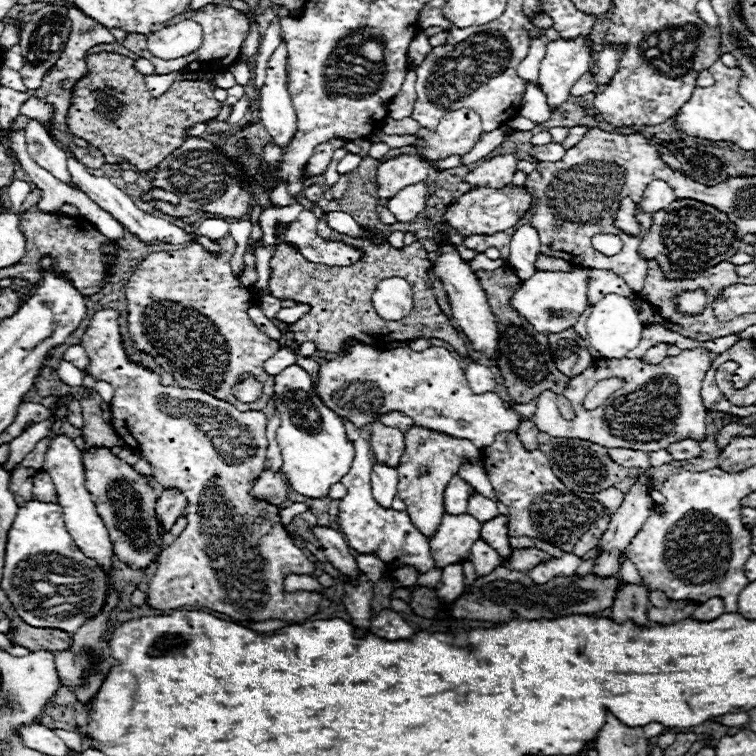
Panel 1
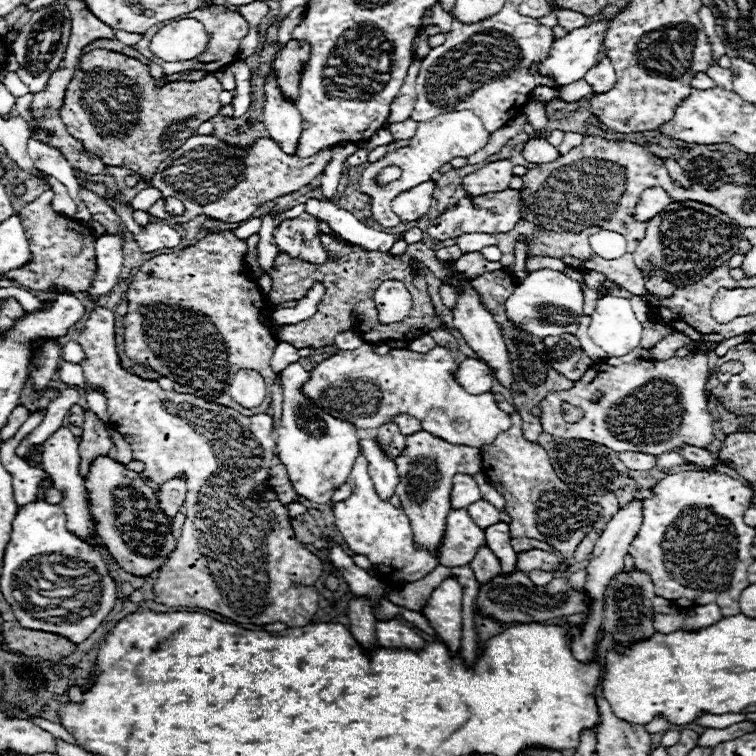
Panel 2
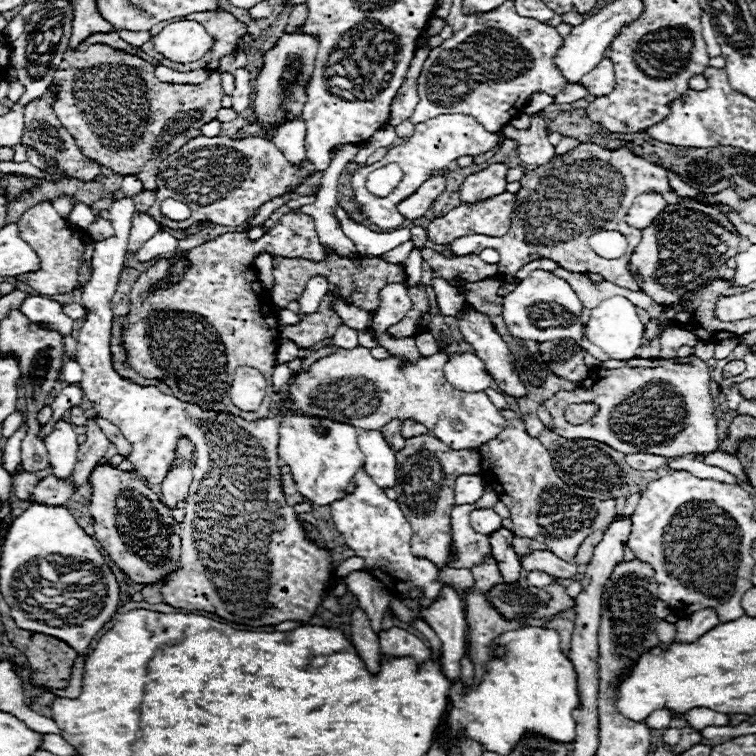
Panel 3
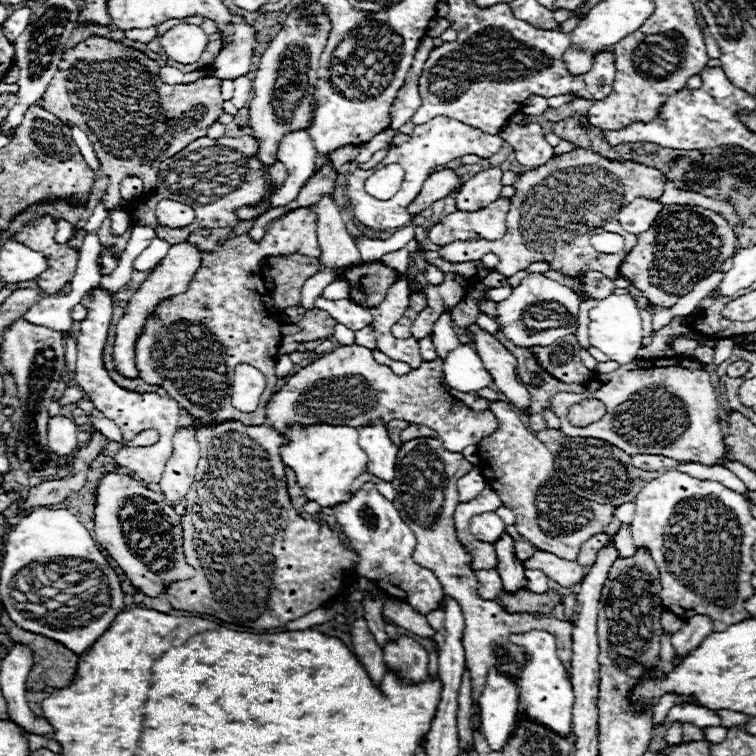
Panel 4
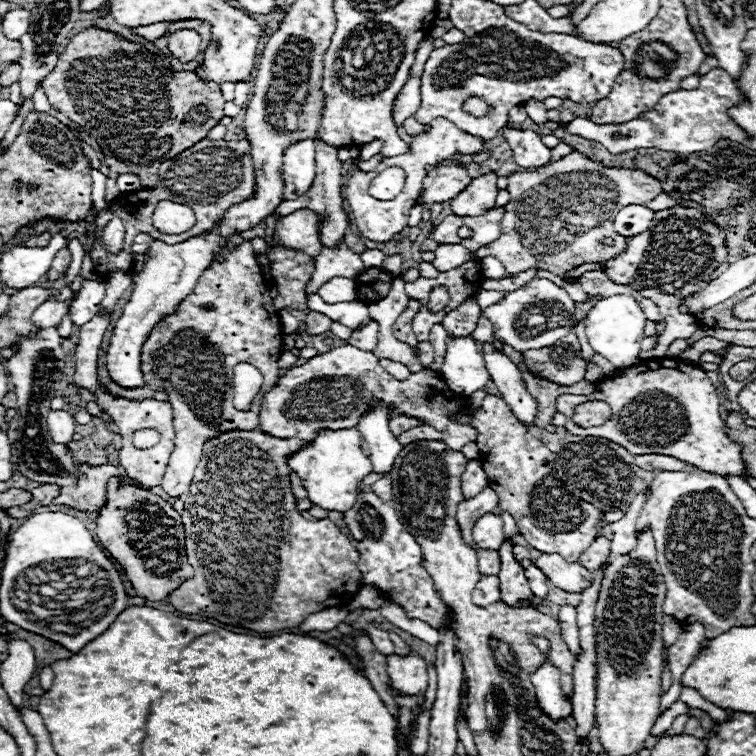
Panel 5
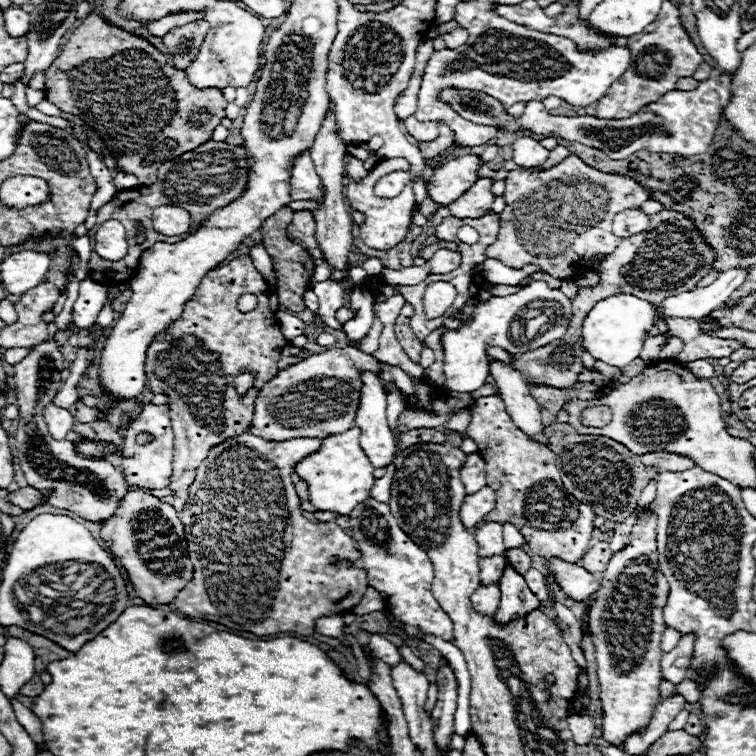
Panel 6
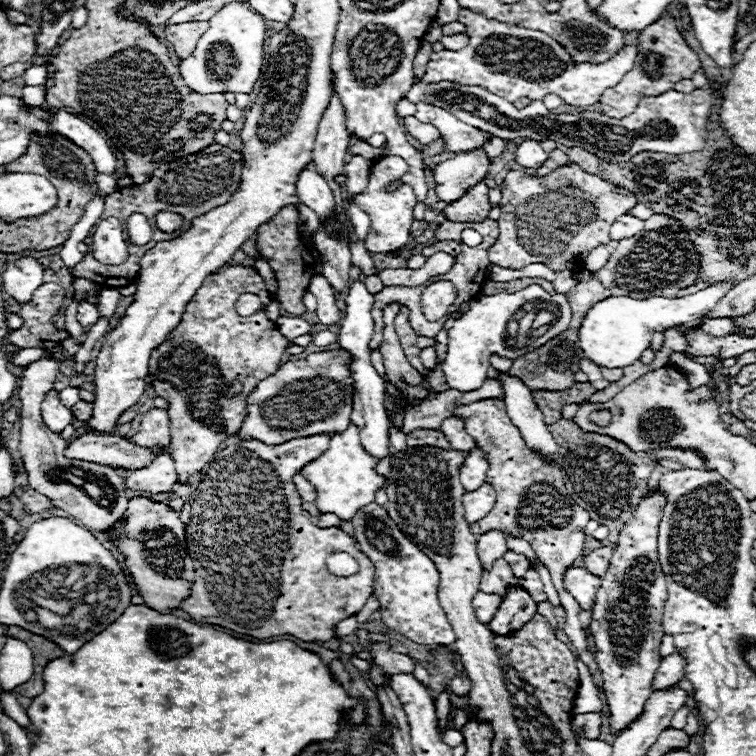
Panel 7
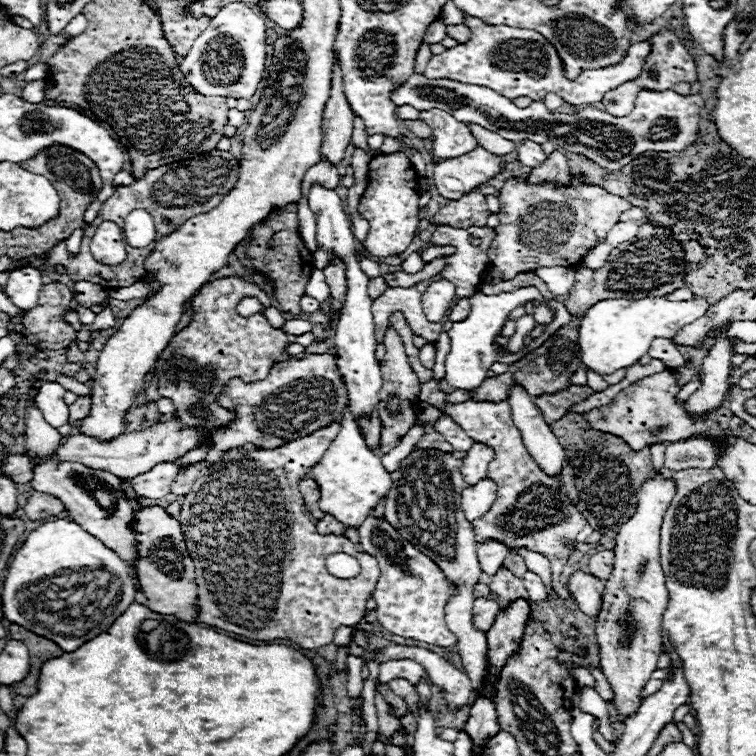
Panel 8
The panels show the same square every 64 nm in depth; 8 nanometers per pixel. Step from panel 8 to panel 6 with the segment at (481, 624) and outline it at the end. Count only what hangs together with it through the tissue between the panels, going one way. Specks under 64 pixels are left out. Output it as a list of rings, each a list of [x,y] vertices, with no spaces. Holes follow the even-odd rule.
[[[492,584],[488,588],[478,588],[472,594],[472,604],[476,612],[482,612],[486,616],[492,616],[500,604],[500,588],[498,584]]]

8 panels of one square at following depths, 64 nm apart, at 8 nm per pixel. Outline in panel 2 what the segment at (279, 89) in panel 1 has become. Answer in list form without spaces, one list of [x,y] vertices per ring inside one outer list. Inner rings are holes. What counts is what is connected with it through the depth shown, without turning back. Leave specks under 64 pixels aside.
[[[297,6],[292,12],[283,20],[279,29],[279,47],[278,50],[285,46],[288,40],[291,39],[293,29],[299,25],[305,15],[305,7]],[[266,80],[264,84],[264,124],[270,132],[270,138],[290,156],[296,154],[298,140],[302,134],[302,118],[300,112],[282,98],[274,80]]]

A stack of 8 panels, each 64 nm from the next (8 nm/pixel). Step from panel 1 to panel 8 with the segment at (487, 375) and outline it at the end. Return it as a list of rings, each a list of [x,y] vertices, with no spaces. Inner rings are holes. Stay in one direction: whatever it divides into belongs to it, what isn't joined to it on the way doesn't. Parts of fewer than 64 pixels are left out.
[[[518,288],[514,292],[502,292],[502,294],[496,294],[496,296],[486,296],[486,294],[476,292],[470,298],[470,304],[472,304],[472,308],[470,308],[468,318],[462,320],[462,322],[454,322],[452,328],[448,330],[450,352],[446,356],[446,382],[456,390],[474,390],[474,388],[478,388],[478,384],[482,384],[482,380],[486,380],[486,372],[490,370],[490,366],[494,362],[500,362],[500,364],[518,362],[522,356],[526,356],[528,352],[532,352],[538,346],[542,346],[546,342],[546,338],[550,338],[558,328],[562,328],[566,322],[570,322],[570,314],[568,314],[566,306],[560,304],[558,300],[544,300],[542,294],[536,288]],[[526,302],[540,302],[540,304],[552,308],[554,310],[554,320],[550,324],[546,324],[546,330],[544,330],[542,336],[534,338],[528,346],[524,346],[516,354],[498,350],[498,344],[494,342],[494,338],[500,334],[500,330],[496,330],[496,322],[502,322],[502,326],[504,326],[508,314],[516,306],[522,306]]]

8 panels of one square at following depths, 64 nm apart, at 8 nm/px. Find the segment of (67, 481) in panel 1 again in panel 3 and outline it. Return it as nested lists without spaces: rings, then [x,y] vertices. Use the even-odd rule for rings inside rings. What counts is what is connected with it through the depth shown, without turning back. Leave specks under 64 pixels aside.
[[[58,420],[54,424],[54,430],[46,436],[46,448],[56,478],[68,478],[72,474],[76,466],[78,446],[80,444],[76,440],[74,426],[70,422]]]

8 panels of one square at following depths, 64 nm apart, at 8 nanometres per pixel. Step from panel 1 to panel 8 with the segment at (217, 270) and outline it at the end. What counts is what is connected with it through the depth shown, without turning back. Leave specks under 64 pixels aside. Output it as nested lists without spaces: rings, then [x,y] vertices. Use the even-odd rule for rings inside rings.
[[[236,276],[202,286],[194,300],[192,322],[170,340],[154,364],[160,396],[174,402],[174,414],[180,416],[186,426],[208,424],[216,428],[230,422],[234,414],[218,408],[214,402],[220,386],[224,386],[230,378],[242,378],[246,382],[266,378],[272,364],[278,362],[278,356],[282,356],[288,346],[288,336],[282,330],[272,328],[264,314],[244,318],[236,312],[236,306],[244,296],[258,298],[264,308],[272,304],[258,286],[246,284]],[[196,448],[196,450],[192,450],[192,452],[188,452],[186,456],[182,456],[180,460],[176,460],[176,464],[178,466],[186,466],[186,464],[194,464],[194,462],[202,462],[202,460],[206,460],[206,448]]]

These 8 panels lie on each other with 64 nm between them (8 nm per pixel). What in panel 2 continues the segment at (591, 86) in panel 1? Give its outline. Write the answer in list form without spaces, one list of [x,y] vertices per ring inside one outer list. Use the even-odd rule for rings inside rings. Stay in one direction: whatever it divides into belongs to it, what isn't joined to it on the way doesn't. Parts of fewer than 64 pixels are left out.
[[[578,80],[578,82],[574,82],[574,84],[570,84],[570,86],[564,86],[564,88],[560,90],[560,100],[562,100],[562,102],[576,102],[576,100],[588,96],[588,94],[592,94],[590,84],[586,84],[584,80]]]

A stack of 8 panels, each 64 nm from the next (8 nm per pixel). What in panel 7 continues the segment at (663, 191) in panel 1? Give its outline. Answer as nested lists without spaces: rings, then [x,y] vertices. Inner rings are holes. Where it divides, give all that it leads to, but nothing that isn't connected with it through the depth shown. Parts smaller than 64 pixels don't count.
[[[624,214],[624,216],[620,216],[620,218],[614,222],[614,226],[612,226],[612,230],[610,230],[610,238],[616,240],[616,242],[620,242],[620,240],[624,240],[624,238],[636,236],[642,228],[644,228],[644,222],[642,222],[642,220],[634,218],[634,216],[630,216],[630,214]]]

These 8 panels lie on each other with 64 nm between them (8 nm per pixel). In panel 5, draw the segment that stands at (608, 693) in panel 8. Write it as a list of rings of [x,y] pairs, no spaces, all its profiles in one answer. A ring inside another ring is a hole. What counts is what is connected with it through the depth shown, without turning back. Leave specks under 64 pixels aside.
[[[488,394],[484,398],[482,406],[474,412],[472,426],[478,430],[476,444],[480,448],[482,468],[490,478],[488,486],[494,488],[500,498],[494,514],[512,514],[520,534],[538,552],[560,554],[564,560],[578,562],[578,556],[592,544],[598,530],[604,526],[604,522],[600,522],[602,512],[570,494],[562,480],[554,478],[554,454],[514,418],[500,396]]]

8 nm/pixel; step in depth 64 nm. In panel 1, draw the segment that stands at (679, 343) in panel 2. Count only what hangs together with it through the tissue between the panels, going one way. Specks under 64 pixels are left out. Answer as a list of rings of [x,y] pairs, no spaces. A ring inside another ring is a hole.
[[[658,344],[658,346],[652,346],[652,348],[642,356],[642,360],[648,362],[648,364],[658,364],[658,362],[662,362],[666,356],[668,356],[668,344]]]

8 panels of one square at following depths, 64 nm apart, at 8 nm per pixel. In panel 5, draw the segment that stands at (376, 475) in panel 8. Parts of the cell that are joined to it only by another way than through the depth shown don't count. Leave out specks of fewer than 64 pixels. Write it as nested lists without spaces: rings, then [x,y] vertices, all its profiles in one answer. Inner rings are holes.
[[[356,428],[336,432],[322,430],[308,448],[288,458],[288,466],[300,476],[312,504],[336,512],[344,512],[346,508],[354,506],[360,496],[362,480],[372,472],[372,464],[360,448],[360,432]]]

